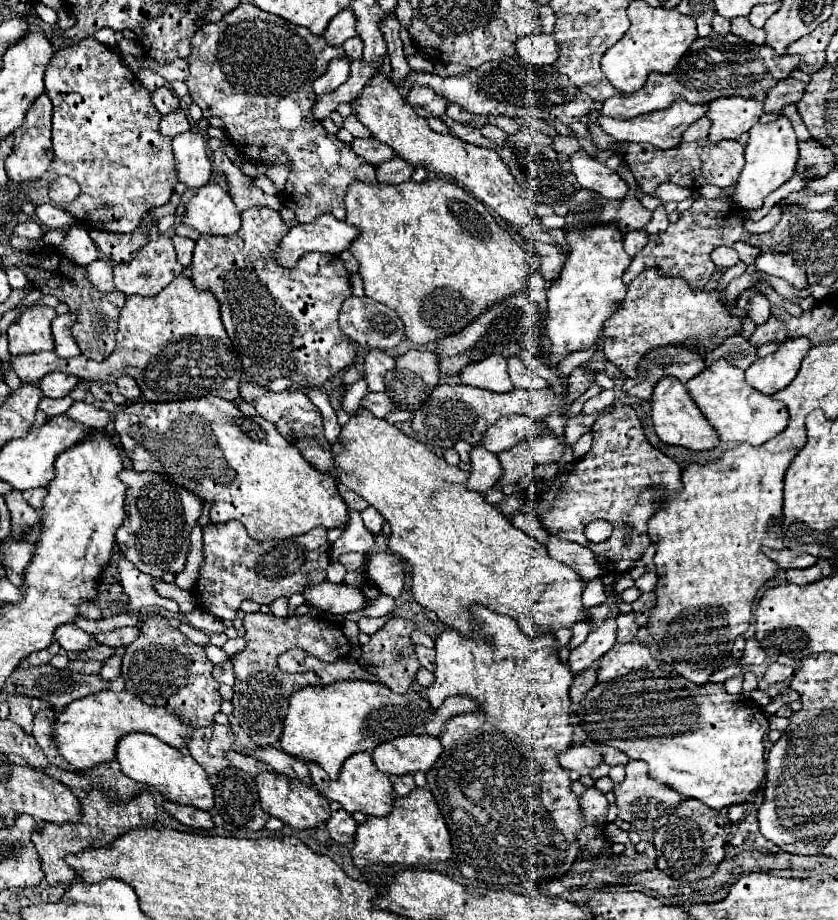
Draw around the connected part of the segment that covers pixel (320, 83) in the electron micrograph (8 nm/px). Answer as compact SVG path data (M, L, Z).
M348 57L332 59L326 73L314 81L314 93L320 97L324 93L338 89L348 79L348 75L350 75L350 59Z

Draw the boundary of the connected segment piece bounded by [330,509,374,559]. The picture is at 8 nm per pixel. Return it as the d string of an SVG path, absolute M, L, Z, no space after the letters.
M350 511L350 521L342 531L342 537L330 547L332 551L332 559L338 559L338 555L348 553L348 551L356 551L362 555L368 555L370 547L374 545L374 537L368 533L368 529L362 523L360 511Z

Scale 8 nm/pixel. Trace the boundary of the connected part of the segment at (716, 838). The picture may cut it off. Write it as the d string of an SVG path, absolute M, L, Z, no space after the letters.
M684 799L676 813L668 817L668 825L662 833L654 835L654 847L658 853L656 865L666 875L680 881L696 881L710 877L724 859L724 845L730 835L730 821L726 809L716 811L700 803L698 799Z

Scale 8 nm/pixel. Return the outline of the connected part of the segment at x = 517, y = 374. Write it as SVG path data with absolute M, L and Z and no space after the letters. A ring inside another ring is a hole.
M518 357L508 359L508 373L510 373L510 379L512 379L514 387L524 387L524 389L532 389L532 391L550 387L550 383L546 379L538 377L530 369L526 369L526 365Z

